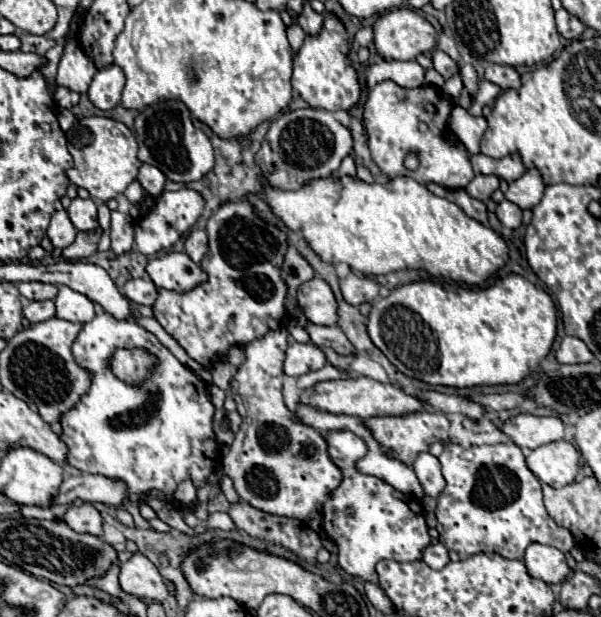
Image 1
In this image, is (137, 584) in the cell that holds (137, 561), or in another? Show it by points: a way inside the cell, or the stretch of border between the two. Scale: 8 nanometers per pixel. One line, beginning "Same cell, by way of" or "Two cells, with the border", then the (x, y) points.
Same cell, by way of (144, 580)

